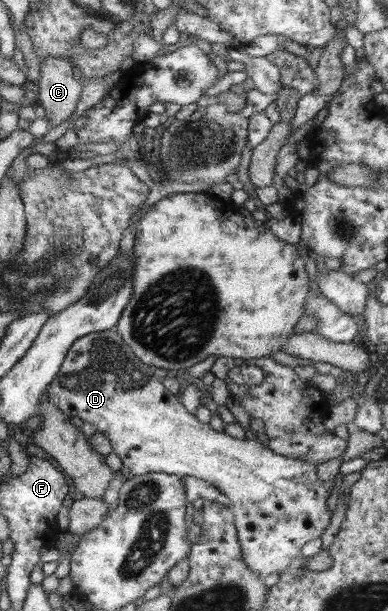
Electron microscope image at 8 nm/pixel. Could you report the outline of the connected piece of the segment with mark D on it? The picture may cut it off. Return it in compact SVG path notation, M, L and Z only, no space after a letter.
M116 327L105 331L91 332L90 334L85 334L82 338L78 338L70 347L58 376L54 378L48 386L48 399L50 399L49 401L58 410L65 412L67 416L80 418L82 422L92 424L92 426L96 428L96 433L103 434L105 438L110 441L112 452L120 457L120 460L123 462L123 467L130 470L131 476L148 474L150 472L180 475L181 477L193 476L201 478L202 480L207 480L210 484L219 488L228 500L230 500L230 504L228 504L227 507L236 514L235 525L237 526L237 537L242 549L243 561L246 563L246 566L248 566L252 572L257 572L262 579L265 579L273 572L280 574L283 570L289 568L291 564L299 560L302 556L300 550L302 550L302 546L304 546L306 542L320 537L324 530L328 528L331 516L326 505L326 499L329 496L328 487L330 483L319 480L314 465L310 464L308 461L300 461L300 459L295 459L294 457L285 457L276 454L273 450L270 450L265 443L262 443L258 439L236 439L230 437L227 433L224 433L224 431L216 431L212 429L209 424L198 421L195 415L190 413L184 405L182 405L181 400L176 395L172 394L172 392L169 392L161 384L160 380L154 376L154 371L156 369L156 367L144 364L134 354L134 351L124 342L122 335L118 334Z

